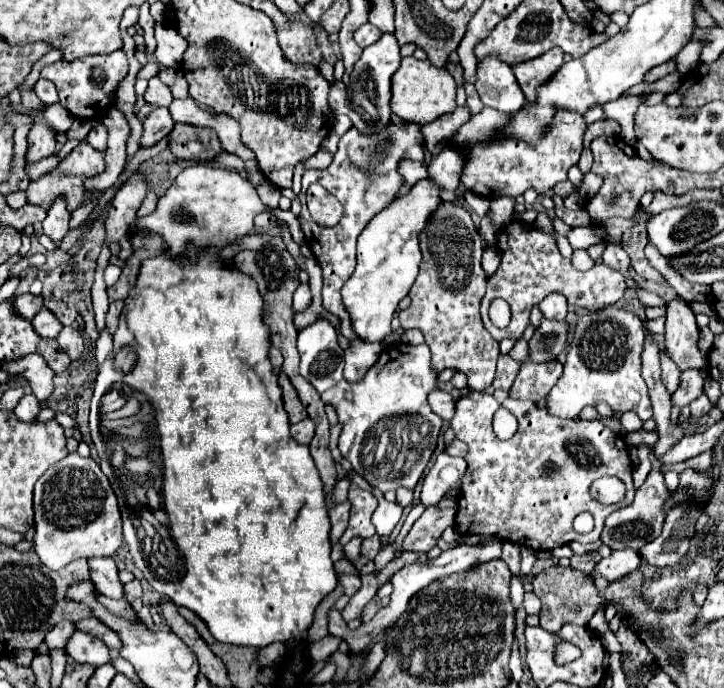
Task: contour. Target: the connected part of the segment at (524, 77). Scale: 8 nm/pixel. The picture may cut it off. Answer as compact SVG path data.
M559 47L547 51L539 59L533 59L531 63L519 63L519 67L513 67L513 73L517 77L517 83L521 85L525 97L529 101L537 99L537 89L547 83L563 65L563 51Z

